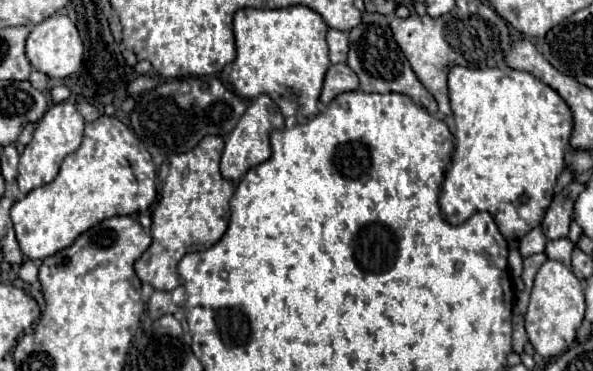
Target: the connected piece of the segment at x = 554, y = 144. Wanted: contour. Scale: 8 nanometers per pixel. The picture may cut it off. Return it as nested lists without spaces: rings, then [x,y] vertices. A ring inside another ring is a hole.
[[[453,66],[449,70],[449,98],[455,118],[455,154],[451,168],[445,174],[443,192],[439,198],[441,212],[451,224],[463,224],[475,212],[485,210],[493,216],[499,232],[507,240],[521,240],[543,222],[545,210],[553,200],[553,190],[563,170],[565,150],[573,130],[571,108],[553,88],[529,72],[513,70],[509,66],[485,70]]]

